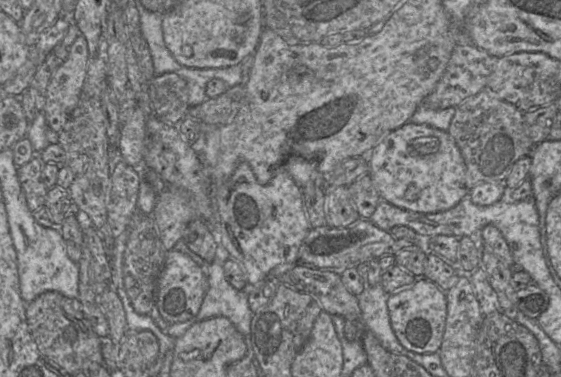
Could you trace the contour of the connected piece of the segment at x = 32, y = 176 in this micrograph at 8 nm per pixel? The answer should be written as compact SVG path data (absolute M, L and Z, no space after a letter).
M35 154L27 163L17 167L19 182L29 210L32 213L41 207L45 207L48 189L41 181L41 173L44 164L40 155Z

